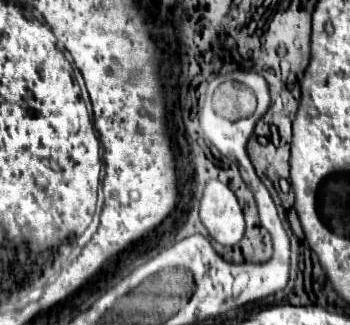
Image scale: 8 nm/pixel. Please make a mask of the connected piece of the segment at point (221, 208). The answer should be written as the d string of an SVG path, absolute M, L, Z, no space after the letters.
M208 180L200 202L200 218L208 234L226 246L238 244L244 236L244 216L234 192L218 182Z

